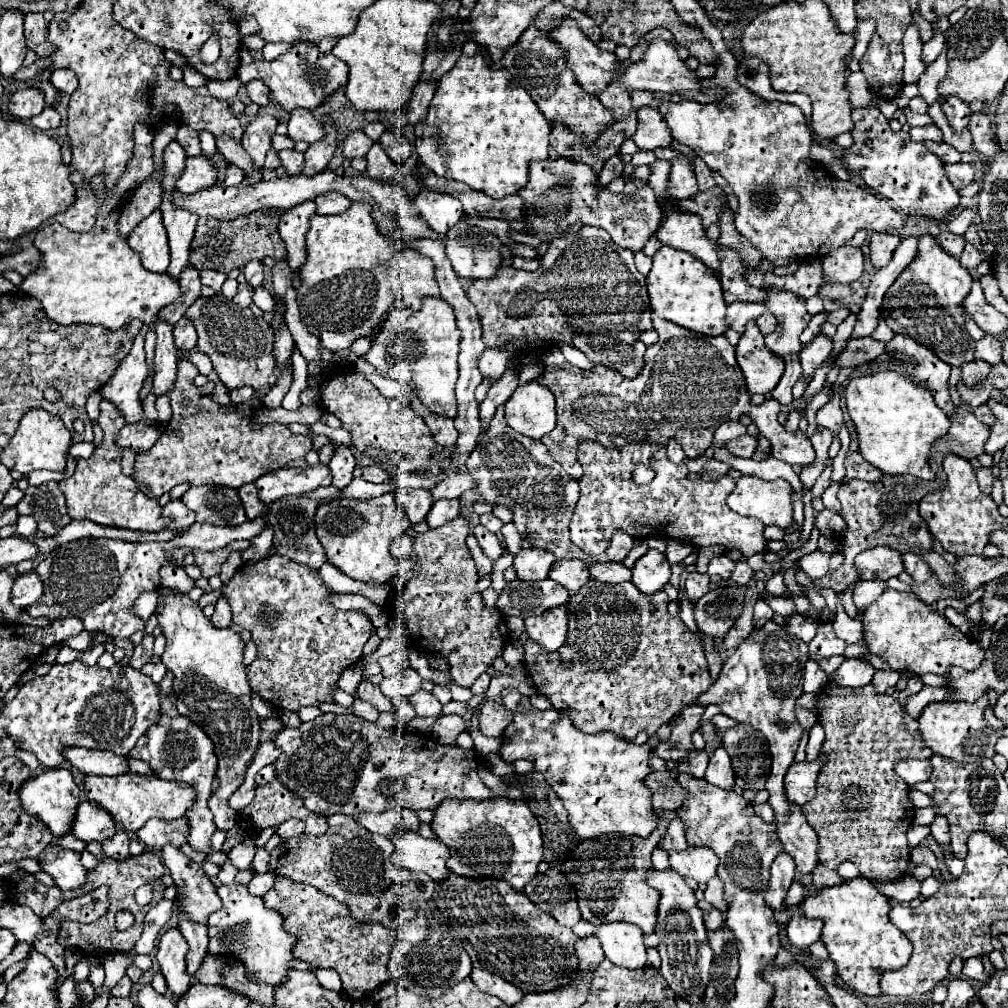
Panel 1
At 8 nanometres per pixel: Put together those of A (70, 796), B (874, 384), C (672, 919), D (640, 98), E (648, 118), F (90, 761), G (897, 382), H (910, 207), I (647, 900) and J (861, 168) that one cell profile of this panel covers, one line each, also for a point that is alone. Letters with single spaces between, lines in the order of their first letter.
A
B G
C
D
E
F
H J
I

